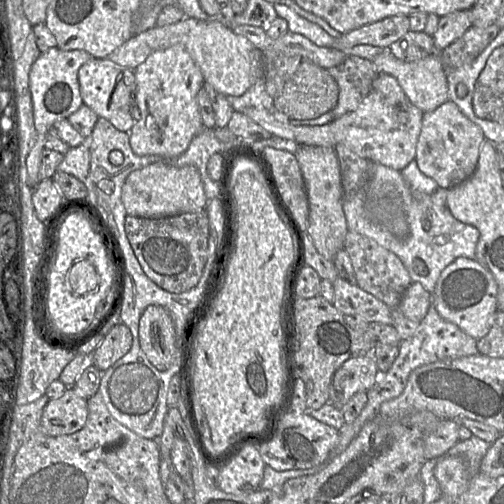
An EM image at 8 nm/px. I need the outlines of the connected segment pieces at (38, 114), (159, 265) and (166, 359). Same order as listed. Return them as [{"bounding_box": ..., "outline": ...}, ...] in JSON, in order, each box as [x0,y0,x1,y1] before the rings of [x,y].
[{"bounding_box":[26,46,92,188],"outline":[[[55,46],[41,52],[30,68],[29,88],[37,132],[37,140],[26,159],[28,185],[31,188],[35,188],[40,181],[40,158],[47,132],[50,131],[54,122],[68,118],[83,104],[79,89],[78,70],[91,58],[92,56],[84,50],[62,50]]]},{"bounding_box":[124,209,209,294],"outline":[[[205,209],[159,218],[127,215],[124,226],[133,252],[149,279],[175,294],[196,286],[207,260],[209,224]]]},{"bounding_box":[138,305,176,371],"outline":[[[149,305],[143,311],[138,328],[140,347],[150,363],[159,371],[171,366],[176,335],[169,312],[159,305]]]}]

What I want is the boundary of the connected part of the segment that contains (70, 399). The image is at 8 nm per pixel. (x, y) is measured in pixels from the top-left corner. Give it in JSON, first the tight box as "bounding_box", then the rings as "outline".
{"bounding_box":[41,387,87,437],"outline":[[[67,387],[60,397],[48,400],[41,426],[44,433],[52,437],[70,435],[84,427],[87,417],[87,398],[73,387]]]}

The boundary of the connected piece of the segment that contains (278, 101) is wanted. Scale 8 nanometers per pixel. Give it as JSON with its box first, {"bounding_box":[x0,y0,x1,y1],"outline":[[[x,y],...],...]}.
{"bounding_box":[273,62,338,119],"outline":[[[302,62],[287,80],[279,96],[273,99],[273,107],[289,119],[315,119],[332,111],[337,105],[338,96],[338,85],[327,69],[311,62]]]}

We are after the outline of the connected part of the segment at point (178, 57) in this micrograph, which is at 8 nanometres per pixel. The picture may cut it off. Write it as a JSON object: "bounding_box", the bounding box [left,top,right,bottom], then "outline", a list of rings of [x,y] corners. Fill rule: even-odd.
{"bounding_box":[129,45,205,158],"outline":[[[174,45],[152,52],[133,71],[140,118],[129,131],[131,149],[138,155],[159,155],[162,158],[180,156],[187,150],[192,139],[205,129],[196,101],[196,95],[204,82],[201,70],[182,46]]]}

